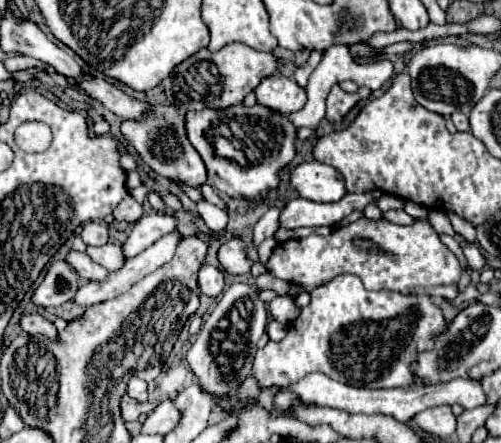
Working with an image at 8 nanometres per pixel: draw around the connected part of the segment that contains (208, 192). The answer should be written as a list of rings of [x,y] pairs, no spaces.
[[[204,183],[201,187],[200,187],[201,193],[204,197],[204,199],[216,206],[218,206],[219,208],[225,210],[226,209],[226,204],[225,201],[222,200],[217,193],[214,191],[214,189],[208,185],[207,183]]]

